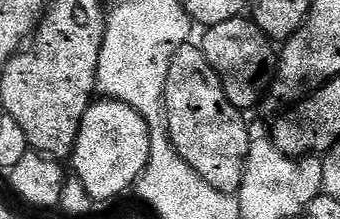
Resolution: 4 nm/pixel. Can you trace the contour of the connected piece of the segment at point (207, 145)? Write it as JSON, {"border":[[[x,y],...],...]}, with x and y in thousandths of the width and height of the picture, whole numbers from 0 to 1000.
{"border":[[[553,187],[538,201],[521,242],[509,242],[509,279],[497,297],[497,352],[485,370],[485,425],[479,429],[479,502],[491,571],[491,616],[503,630],[509,680],[529,717],[568,767],[579,795],[626,863],[650,863],[650,881],[691,890],[721,799],[724,721],[732,717],[735,653],[744,603],[726,584],[718,511],[697,493],[662,443],[662,406],[638,352],[638,333],[603,279],[603,242],[594,210]]]}

